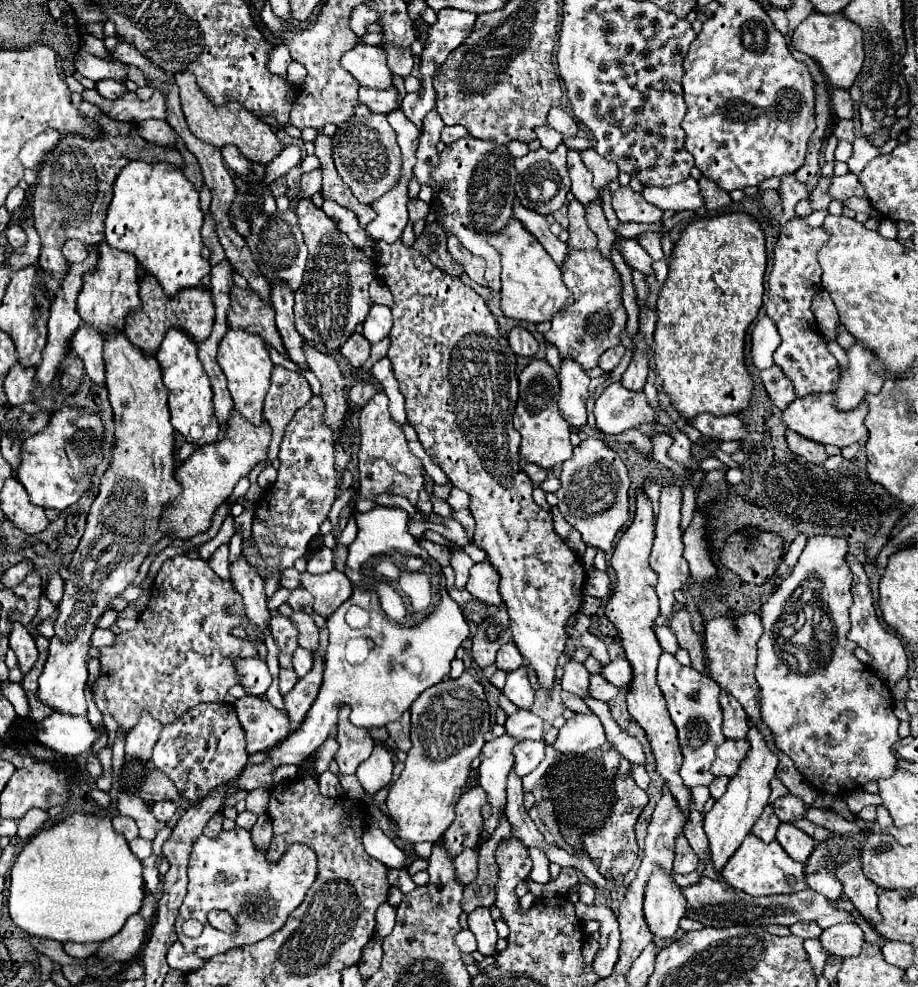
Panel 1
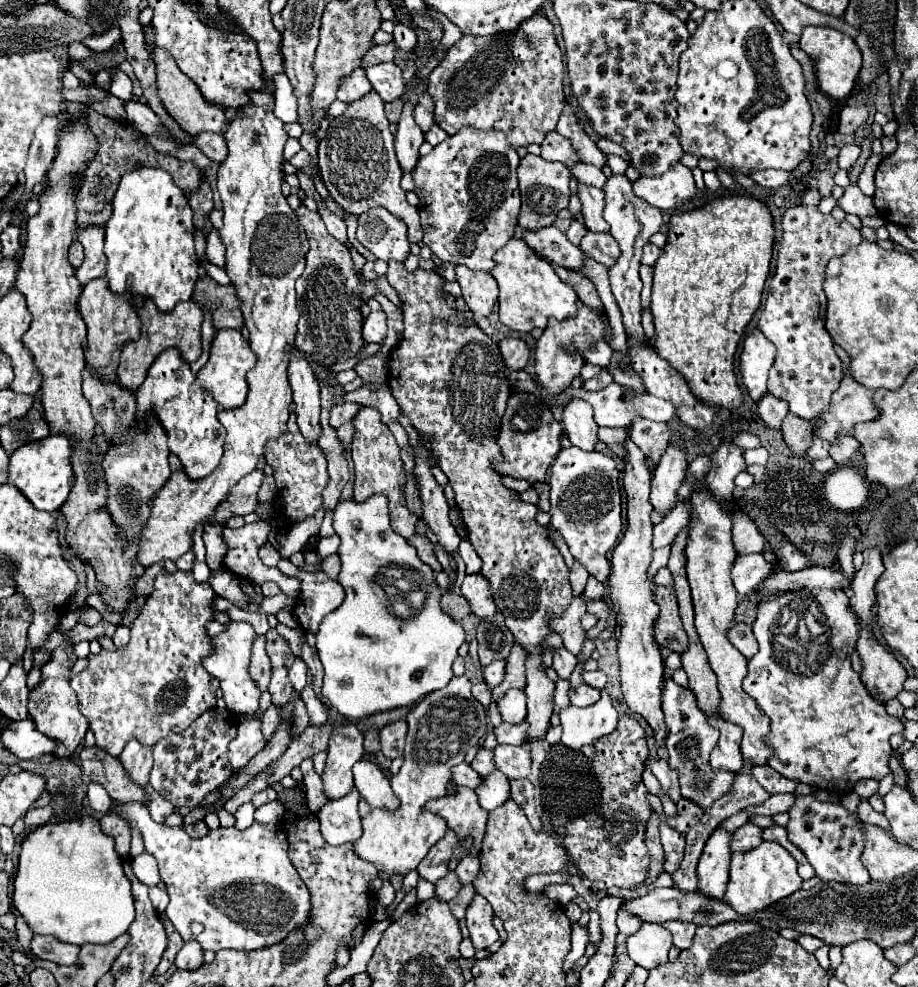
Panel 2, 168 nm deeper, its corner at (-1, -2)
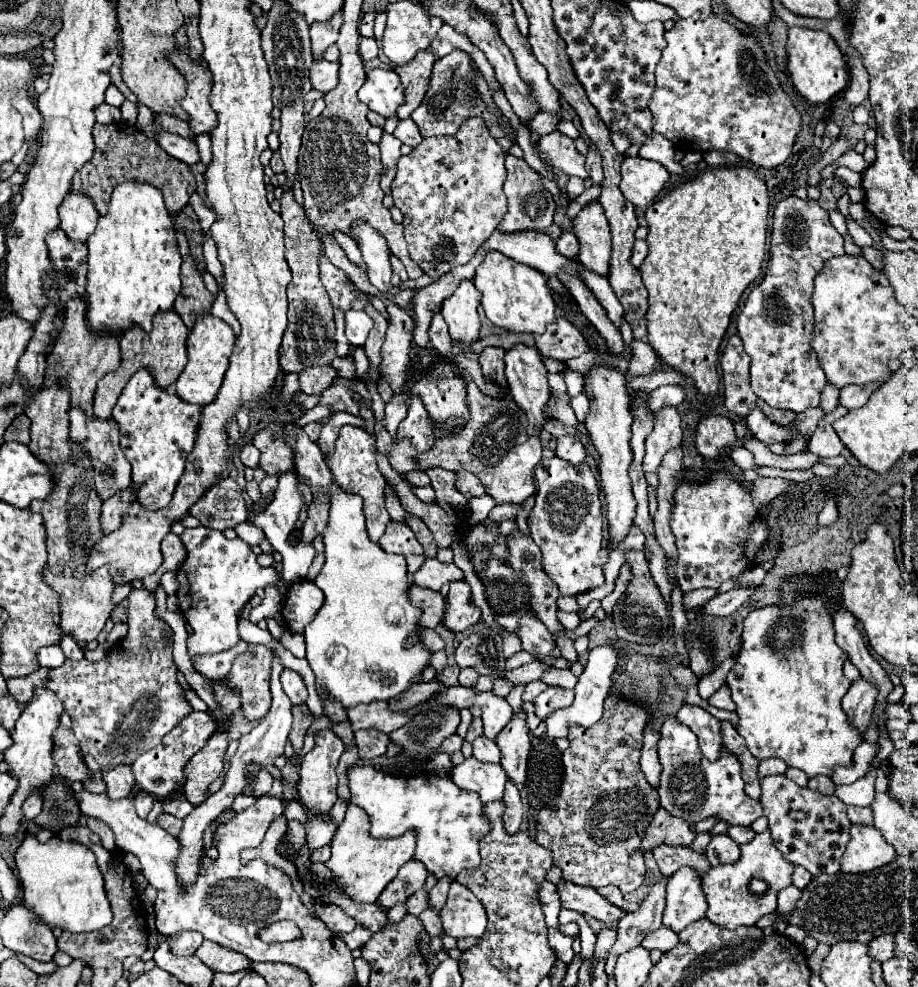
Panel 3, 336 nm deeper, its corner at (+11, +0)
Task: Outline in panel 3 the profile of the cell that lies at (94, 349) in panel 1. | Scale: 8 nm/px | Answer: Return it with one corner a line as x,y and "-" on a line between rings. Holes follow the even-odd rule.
72,406
68,414
70,414
70,438
80,442
82,448
90,454
92,464
94,464
94,468
98,472
96,474
96,490
98,490
100,498
106,500
106,498
114,496
116,492
120,492
122,488
126,488
132,482
130,464
124,458
122,448
120,448
120,430
118,430
118,424
112,418
106,418
106,420
88,418
88,414
82,408
76,408
76,406

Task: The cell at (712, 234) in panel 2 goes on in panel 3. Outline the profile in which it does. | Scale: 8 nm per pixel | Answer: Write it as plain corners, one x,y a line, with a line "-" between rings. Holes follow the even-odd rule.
714,168
696,180
676,188
674,192
652,202
646,210
648,220
648,256
638,268
648,290
648,344
660,362
690,378
700,394
714,396
720,386
716,362
722,336
730,324
744,290
760,276
766,256
766,222
768,222
768,190
748,168

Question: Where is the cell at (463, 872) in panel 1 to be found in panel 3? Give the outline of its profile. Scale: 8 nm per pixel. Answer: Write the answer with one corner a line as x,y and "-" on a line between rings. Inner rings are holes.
420,888
418,892
414,892
414,894
408,898
408,914
418,916
418,914
424,912
426,908
428,908
428,890
426,890
426,888

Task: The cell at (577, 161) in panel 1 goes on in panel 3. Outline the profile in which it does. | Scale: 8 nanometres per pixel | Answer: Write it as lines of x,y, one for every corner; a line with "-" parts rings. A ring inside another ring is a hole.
588,202
572,220
572,224
582,248
578,260
588,270
598,272
600,276
608,276
612,244
608,220
604,216
604,208
600,208
600,202

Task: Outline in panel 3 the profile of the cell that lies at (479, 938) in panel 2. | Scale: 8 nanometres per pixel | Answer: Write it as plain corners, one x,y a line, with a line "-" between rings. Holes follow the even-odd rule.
462,884
450,886
448,904
442,908
444,932
454,938
480,938
486,932
486,912
482,902

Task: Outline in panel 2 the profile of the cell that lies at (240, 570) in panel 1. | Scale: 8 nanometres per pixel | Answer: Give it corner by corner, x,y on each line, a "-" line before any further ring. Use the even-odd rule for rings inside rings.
258,636
252,648
252,658
250,658
250,668
248,668
260,692
268,690
268,678
270,678
270,662
268,662
268,654
264,646
266,646
266,638

